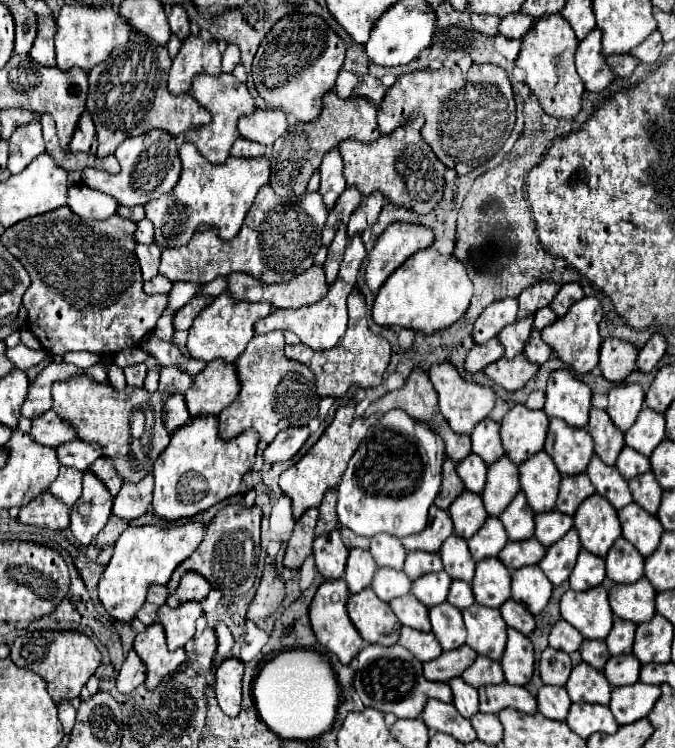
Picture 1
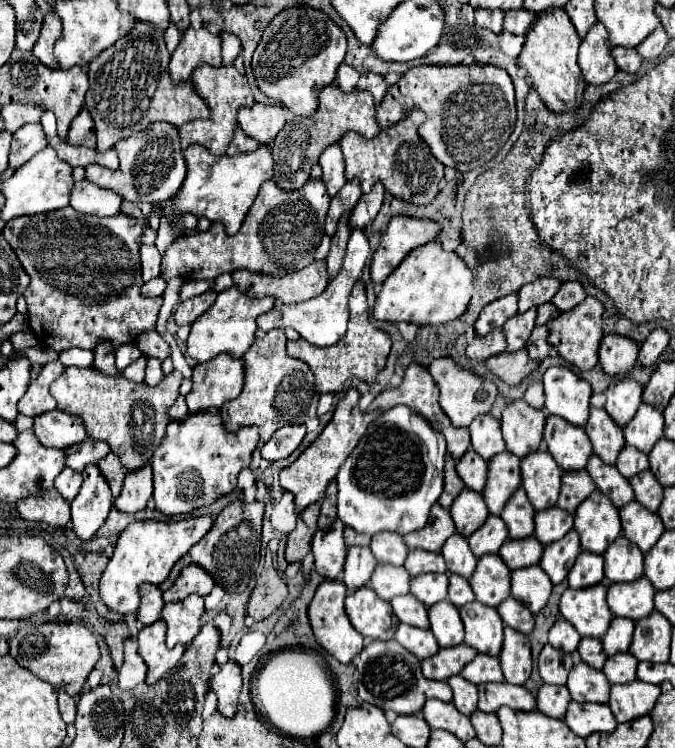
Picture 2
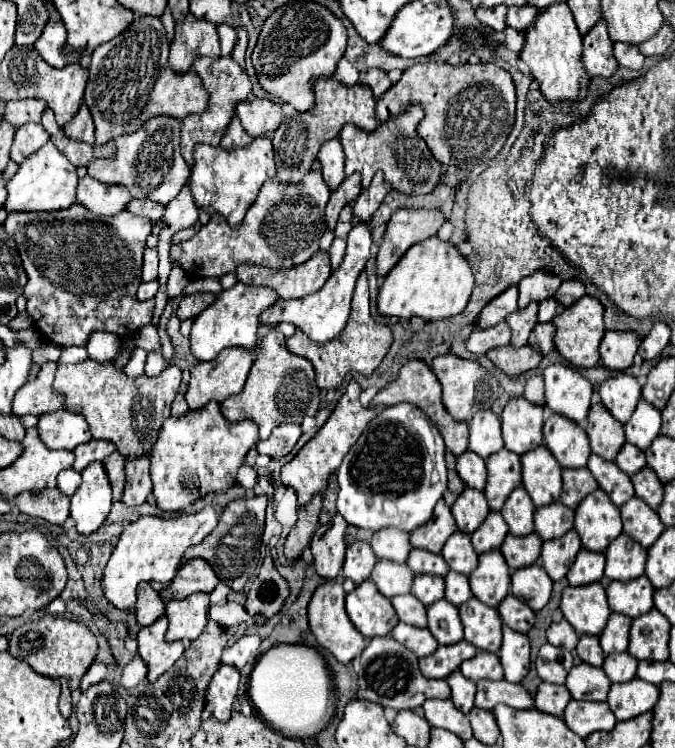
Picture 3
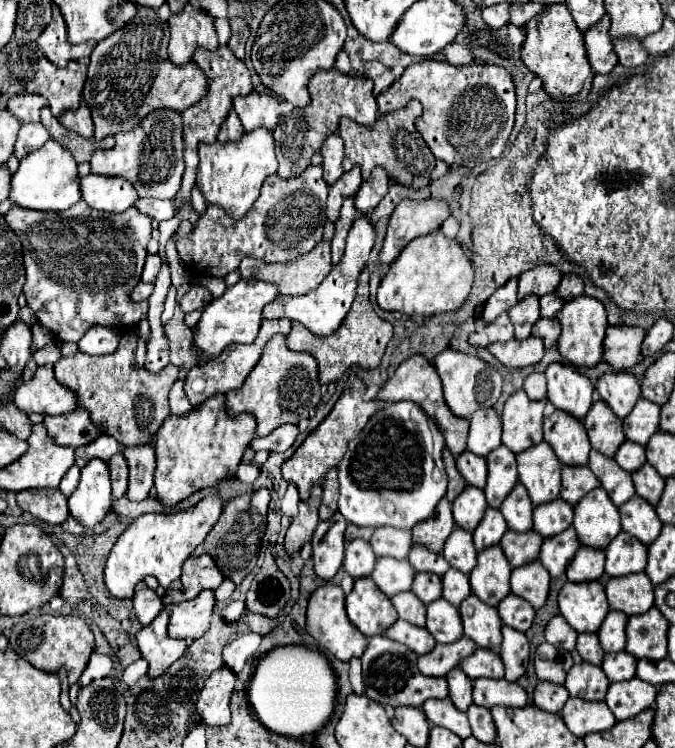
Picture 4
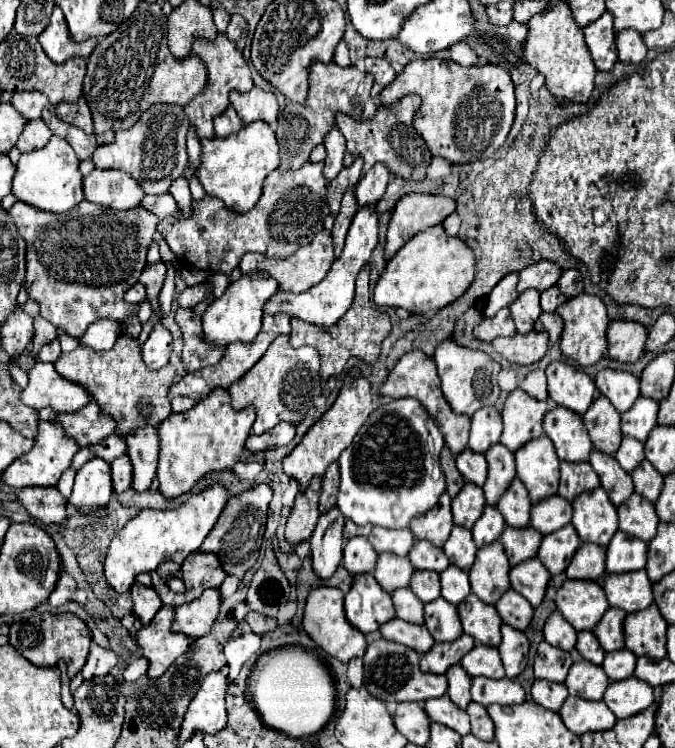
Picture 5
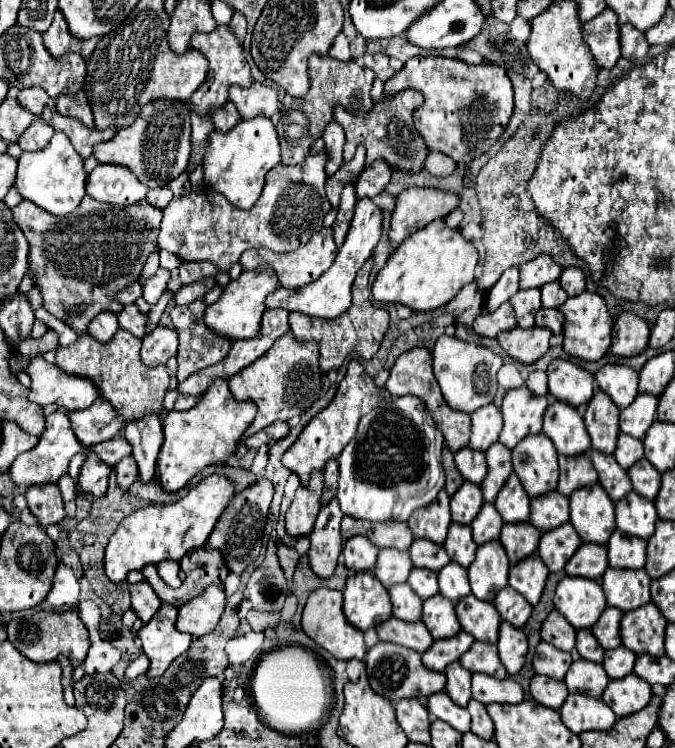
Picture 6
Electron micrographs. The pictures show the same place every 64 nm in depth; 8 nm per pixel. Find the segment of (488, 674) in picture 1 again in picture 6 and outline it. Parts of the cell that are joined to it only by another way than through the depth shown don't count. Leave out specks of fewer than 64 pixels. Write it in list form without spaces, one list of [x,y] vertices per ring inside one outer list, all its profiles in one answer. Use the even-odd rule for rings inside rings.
[[[478,640],[470,646],[470,650],[460,658],[460,664],[470,672],[484,672],[494,678],[506,678],[508,672],[500,662],[498,650],[494,644],[480,644]]]

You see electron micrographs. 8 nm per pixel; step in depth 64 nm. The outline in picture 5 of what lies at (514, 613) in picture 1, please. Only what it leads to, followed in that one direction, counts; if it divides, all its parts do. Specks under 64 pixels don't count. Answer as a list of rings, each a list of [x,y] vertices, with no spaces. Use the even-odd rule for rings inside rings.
[[[508,588],[502,594],[502,598],[496,602],[496,610],[506,624],[510,624],[512,628],[518,628],[518,630],[526,630],[526,626],[532,620],[532,614],[534,614],[534,608],[528,604],[528,600],[524,600],[524,596],[520,596],[512,588]]]

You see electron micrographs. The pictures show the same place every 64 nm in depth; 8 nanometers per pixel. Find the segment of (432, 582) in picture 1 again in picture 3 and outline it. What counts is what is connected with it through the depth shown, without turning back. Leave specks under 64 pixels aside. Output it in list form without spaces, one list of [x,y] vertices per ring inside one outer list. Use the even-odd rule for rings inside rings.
[[[418,574],[414,576],[412,594],[424,602],[424,606],[430,606],[432,602],[444,598],[444,578],[434,574]]]

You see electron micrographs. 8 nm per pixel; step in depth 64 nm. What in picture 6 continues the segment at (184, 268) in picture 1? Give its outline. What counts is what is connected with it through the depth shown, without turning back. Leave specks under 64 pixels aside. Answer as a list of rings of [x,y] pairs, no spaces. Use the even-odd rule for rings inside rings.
[[[308,152],[302,164],[274,166],[266,174],[264,190],[252,210],[232,206],[212,188],[176,196],[168,208],[164,208],[158,248],[174,252],[190,262],[210,260],[220,270],[228,270],[248,248],[268,248],[274,252],[296,250],[302,240],[308,242],[312,234],[322,228],[322,220],[332,208],[324,194],[324,182],[328,178],[324,170],[326,160],[326,152]]]

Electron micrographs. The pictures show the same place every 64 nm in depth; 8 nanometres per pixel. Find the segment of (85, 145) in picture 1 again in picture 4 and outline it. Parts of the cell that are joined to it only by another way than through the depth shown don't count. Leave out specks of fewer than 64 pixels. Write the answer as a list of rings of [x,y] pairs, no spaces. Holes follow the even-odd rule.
[[[80,104],[76,110],[66,110],[64,114],[60,114],[60,124],[68,130],[74,130],[78,132],[80,136],[86,136],[86,138],[92,138],[94,134],[94,124],[92,124],[92,118],[90,118],[90,110],[86,104]]]

